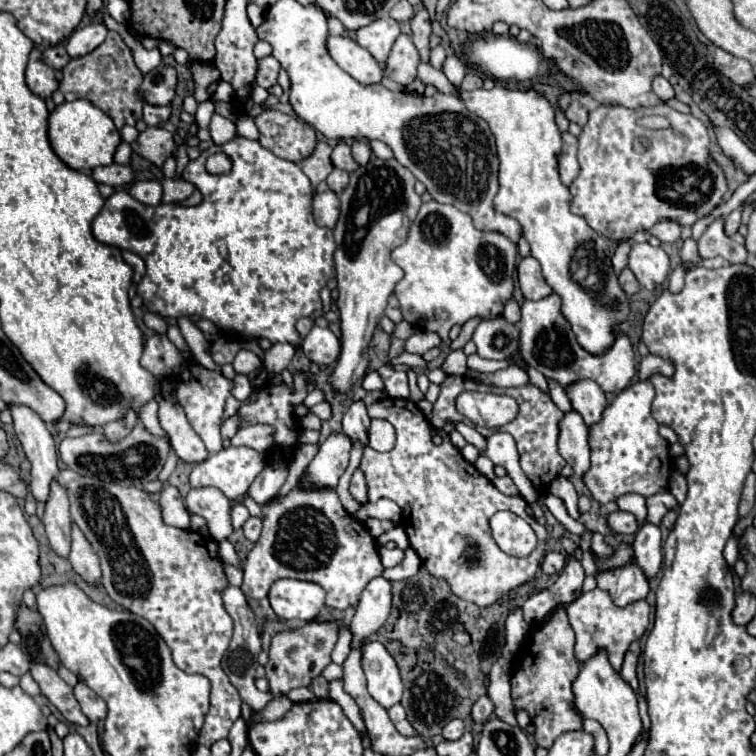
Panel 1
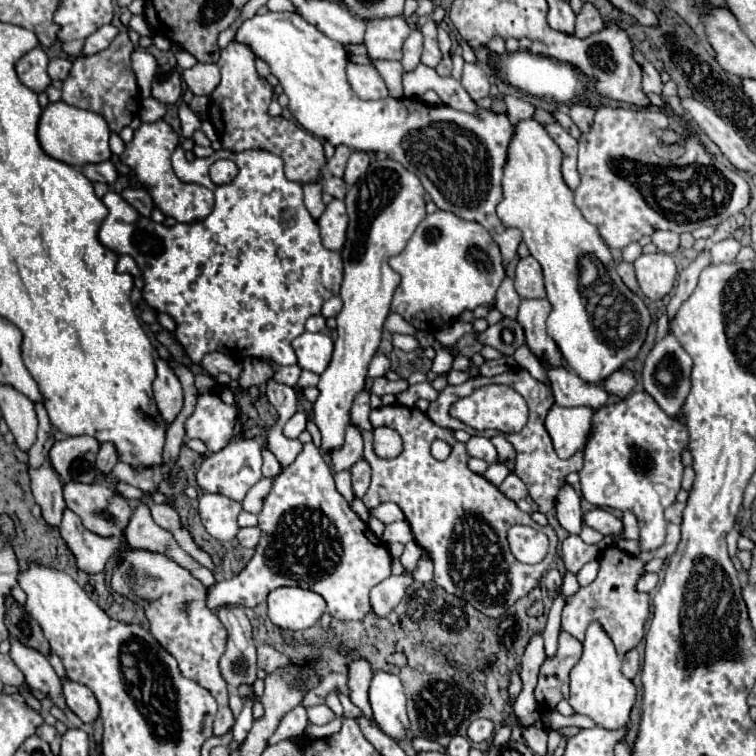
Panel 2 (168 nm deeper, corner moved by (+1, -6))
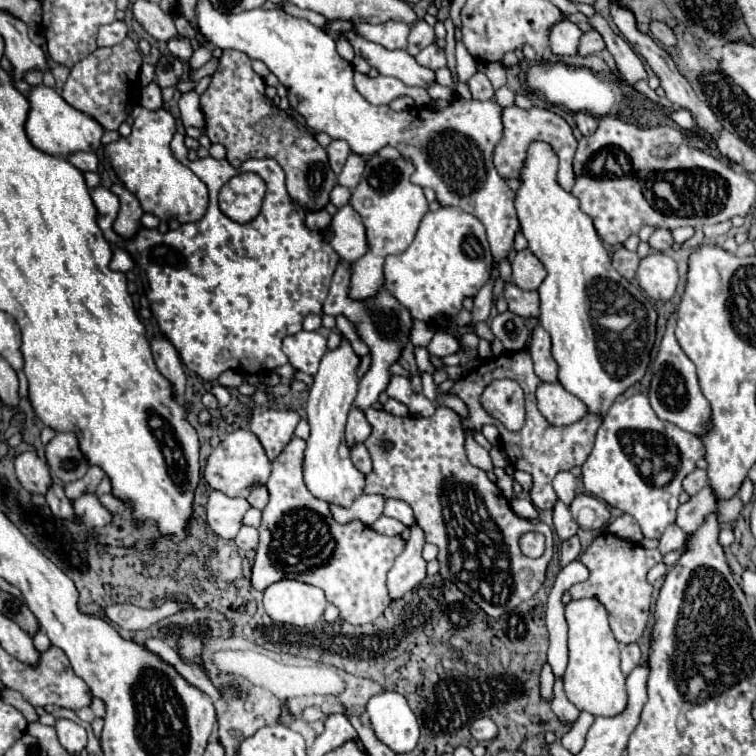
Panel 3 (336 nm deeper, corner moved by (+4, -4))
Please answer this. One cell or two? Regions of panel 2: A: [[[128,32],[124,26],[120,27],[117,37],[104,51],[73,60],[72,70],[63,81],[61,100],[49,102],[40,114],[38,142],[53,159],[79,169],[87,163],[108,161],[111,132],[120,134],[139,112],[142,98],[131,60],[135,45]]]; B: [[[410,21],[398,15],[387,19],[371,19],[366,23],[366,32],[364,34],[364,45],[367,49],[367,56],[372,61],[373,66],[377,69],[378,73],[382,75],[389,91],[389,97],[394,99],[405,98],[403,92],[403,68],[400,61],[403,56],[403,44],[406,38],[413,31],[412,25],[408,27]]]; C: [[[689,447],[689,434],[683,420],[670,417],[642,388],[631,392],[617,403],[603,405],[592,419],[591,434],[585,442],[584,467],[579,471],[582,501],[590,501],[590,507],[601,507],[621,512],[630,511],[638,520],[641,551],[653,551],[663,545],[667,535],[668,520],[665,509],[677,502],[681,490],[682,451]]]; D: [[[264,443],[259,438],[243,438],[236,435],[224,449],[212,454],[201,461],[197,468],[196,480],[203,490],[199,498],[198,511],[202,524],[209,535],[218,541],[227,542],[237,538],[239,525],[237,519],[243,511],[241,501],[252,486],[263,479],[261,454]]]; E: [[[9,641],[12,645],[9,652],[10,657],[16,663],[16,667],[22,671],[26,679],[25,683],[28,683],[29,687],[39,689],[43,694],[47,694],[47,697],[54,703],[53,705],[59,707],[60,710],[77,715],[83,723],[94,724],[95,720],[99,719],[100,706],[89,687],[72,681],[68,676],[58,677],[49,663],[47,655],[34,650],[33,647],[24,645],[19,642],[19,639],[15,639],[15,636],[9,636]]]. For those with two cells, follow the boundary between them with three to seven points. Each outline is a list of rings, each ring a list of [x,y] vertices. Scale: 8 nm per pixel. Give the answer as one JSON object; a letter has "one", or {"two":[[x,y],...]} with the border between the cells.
{"A":{"two":[[60,100],[79,108],[86,108],[97,112],[105,120],[111,131]]},"B":{"two":[[399,61],[376,59],[372,62]]},"C":"one","D":{"two":[[203,492],[217,492],[240,502]]},"E":{"two":[[60,678],[61,695],[67,710]]}}

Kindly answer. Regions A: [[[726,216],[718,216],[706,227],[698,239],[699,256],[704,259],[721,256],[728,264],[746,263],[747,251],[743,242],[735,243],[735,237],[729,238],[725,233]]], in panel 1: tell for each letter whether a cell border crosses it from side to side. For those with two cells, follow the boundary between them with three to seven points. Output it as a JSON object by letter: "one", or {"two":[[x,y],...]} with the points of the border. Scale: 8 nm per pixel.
{"A":"one"}

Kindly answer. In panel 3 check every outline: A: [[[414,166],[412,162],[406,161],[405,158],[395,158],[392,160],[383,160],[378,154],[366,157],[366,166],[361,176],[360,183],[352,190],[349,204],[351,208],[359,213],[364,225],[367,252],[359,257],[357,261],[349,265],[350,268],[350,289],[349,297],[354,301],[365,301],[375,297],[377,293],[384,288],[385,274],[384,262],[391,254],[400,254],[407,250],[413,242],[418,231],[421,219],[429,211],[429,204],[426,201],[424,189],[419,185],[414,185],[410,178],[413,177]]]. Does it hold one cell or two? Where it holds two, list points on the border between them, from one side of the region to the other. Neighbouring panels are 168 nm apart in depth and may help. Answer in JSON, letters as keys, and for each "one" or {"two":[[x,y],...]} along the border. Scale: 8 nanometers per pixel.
{"A":"one"}

